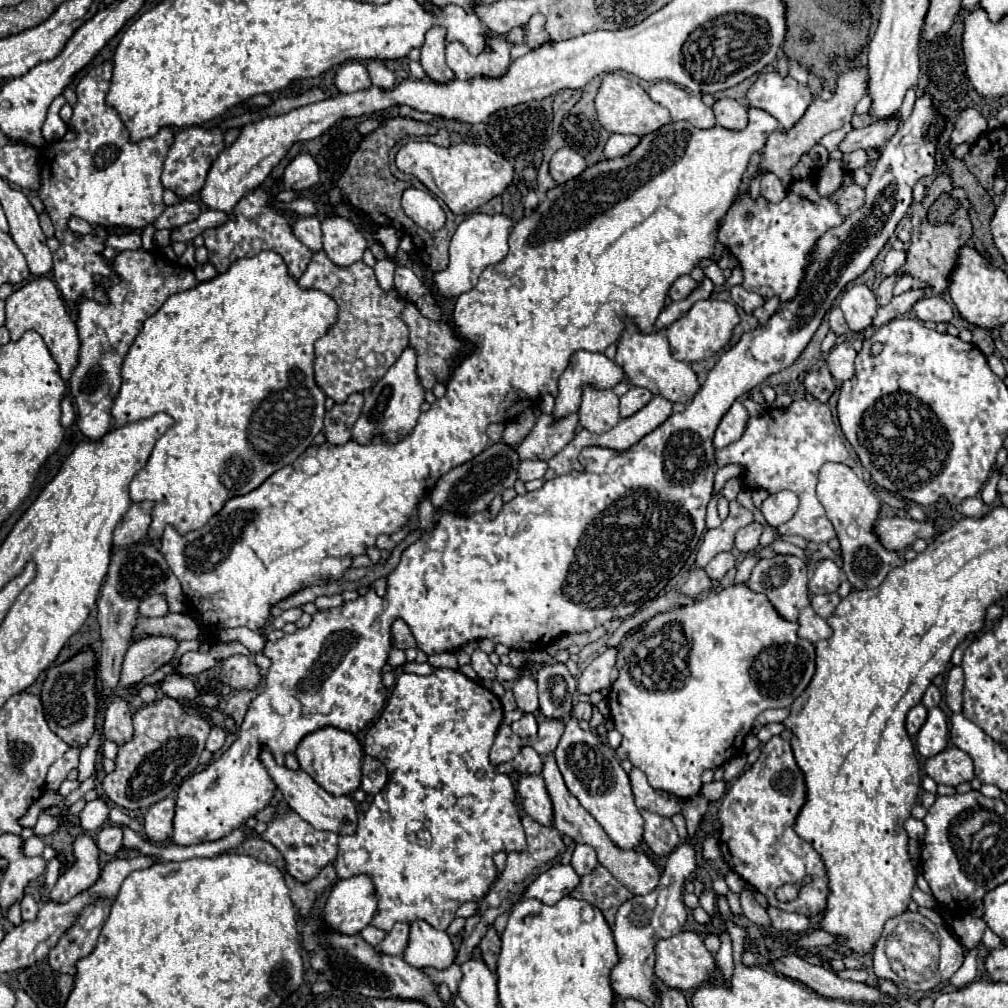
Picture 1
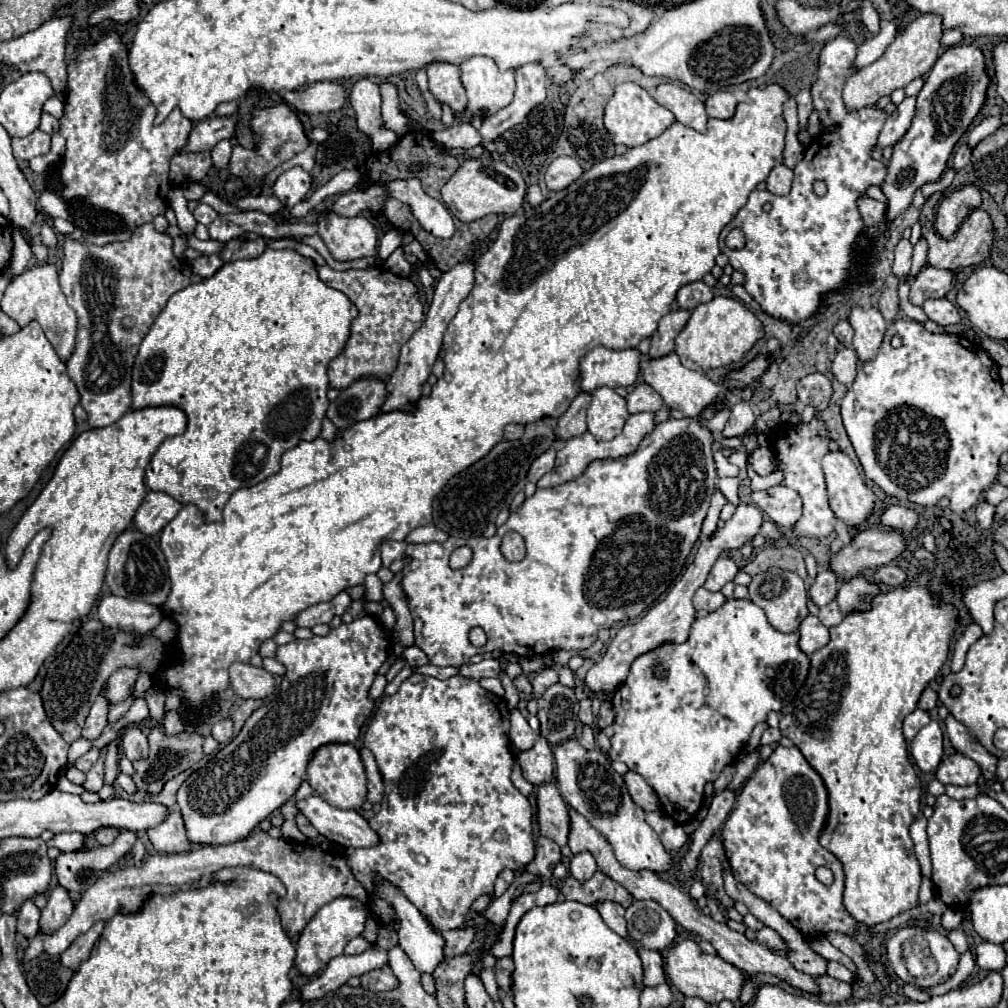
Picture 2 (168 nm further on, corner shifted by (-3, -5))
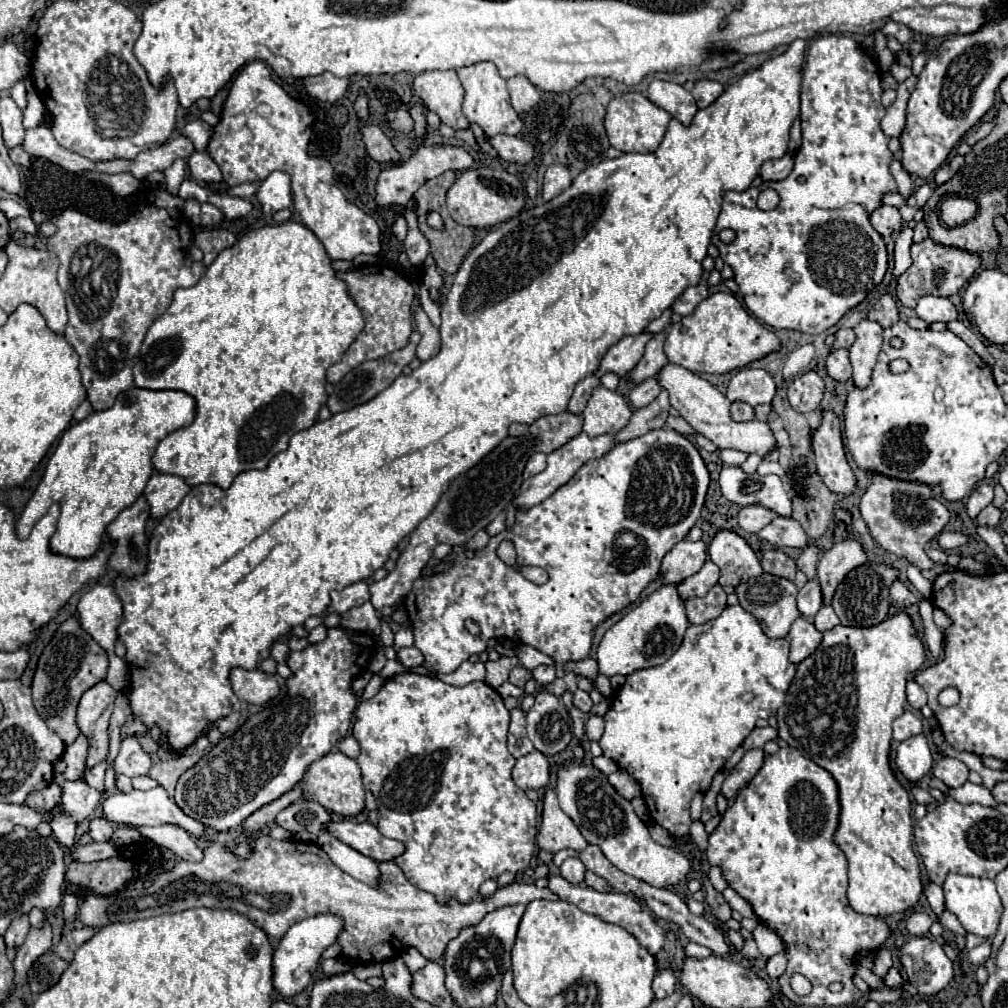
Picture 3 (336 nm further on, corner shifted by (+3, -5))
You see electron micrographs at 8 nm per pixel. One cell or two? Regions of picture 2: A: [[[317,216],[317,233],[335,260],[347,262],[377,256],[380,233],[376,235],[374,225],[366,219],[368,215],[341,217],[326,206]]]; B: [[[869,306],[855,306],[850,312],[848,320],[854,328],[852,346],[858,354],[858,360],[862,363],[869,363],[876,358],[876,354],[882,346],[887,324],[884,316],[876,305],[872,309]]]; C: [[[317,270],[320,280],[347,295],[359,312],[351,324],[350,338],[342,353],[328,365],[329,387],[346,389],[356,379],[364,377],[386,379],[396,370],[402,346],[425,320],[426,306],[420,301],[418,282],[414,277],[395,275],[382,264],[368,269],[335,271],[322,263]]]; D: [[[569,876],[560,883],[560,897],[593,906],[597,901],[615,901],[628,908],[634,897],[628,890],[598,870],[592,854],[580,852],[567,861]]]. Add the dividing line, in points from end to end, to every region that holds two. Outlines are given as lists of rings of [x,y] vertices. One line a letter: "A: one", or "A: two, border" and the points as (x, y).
A: one
B: one
C: one
D: two, border (597, 870), (585, 880), (577, 880), (573, 876), (569, 876)

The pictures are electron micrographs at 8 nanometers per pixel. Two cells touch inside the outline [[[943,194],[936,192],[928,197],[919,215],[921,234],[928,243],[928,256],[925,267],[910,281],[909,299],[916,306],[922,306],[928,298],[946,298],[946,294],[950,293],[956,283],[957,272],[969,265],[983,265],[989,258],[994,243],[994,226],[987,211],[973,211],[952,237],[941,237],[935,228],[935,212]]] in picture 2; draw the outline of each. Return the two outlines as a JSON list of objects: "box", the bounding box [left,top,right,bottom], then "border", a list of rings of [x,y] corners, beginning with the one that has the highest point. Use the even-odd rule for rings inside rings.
[{"box":[919,192,995,272],"border":[[[936,192],[928,197],[919,215],[919,222],[922,226],[921,234],[928,243],[927,264],[939,269],[951,269],[954,272],[958,272],[964,267],[968,268],[969,265],[983,265],[983,262],[989,258],[994,243],[995,231],[992,218],[987,211],[973,211],[968,214],[967,219],[962,222],[952,237],[944,239],[935,228],[935,212],[943,194],[943,192]]]},{"box":[910,264,956,306],"border":[[[926,264],[910,281],[910,302],[922,306],[928,298],[946,298],[956,283],[956,274],[951,269],[939,269]]]}]

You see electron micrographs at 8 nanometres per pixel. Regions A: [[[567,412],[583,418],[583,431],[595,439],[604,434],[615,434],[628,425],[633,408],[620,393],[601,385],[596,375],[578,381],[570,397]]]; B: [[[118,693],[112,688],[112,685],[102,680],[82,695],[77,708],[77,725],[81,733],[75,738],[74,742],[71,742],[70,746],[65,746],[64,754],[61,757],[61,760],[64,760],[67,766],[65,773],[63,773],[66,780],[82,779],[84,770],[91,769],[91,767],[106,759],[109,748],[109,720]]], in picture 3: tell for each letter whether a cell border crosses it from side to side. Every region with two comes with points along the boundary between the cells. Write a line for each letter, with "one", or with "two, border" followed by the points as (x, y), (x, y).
A: two, border (600, 384), (591, 392), (580, 413), (581, 415)
B: two, border (81, 733), (85, 735), (88, 741), (84, 769)

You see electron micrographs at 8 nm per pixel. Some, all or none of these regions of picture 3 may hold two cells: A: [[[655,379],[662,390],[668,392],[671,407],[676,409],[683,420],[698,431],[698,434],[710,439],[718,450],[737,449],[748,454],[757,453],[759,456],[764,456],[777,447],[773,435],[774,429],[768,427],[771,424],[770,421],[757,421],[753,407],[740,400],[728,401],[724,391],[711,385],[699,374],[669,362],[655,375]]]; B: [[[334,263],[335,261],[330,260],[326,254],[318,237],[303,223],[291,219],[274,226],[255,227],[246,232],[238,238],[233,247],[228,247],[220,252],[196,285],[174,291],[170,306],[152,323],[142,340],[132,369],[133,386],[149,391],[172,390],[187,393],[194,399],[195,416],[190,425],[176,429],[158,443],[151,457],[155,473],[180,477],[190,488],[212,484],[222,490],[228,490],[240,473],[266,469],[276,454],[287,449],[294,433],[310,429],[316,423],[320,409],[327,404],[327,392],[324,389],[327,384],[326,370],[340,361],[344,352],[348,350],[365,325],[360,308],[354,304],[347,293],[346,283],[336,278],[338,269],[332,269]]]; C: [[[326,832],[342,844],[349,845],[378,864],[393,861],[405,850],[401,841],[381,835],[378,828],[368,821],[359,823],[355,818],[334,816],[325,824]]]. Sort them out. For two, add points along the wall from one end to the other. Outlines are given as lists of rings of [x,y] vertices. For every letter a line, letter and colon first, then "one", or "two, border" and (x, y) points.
A: two, border (731, 402), (729, 413), (734, 420), (741, 422), (755, 418)
B: one
C: one

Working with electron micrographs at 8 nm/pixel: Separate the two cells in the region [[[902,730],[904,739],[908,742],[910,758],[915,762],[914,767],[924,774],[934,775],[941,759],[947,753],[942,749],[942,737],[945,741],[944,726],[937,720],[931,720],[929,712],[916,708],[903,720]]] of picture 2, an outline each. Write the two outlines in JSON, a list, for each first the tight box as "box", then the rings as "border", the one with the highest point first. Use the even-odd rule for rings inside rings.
[{"box":[902,708,931,743],"border":[[[916,708],[903,720],[902,730],[904,739],[906,739],[908,743],[912,742],[912,739],[914,739],[918,731],[924,728],[925,725],[928,725],[930,721],[931,718],[929,712]]]},{"box":[908,720,947,774],"border":[[[931,720],[908,743],[910,758],[918,771],[935,774],[941,759],[947,753],[942,749],[942,737],[945,741],[944,726],[937,720]]]}]

